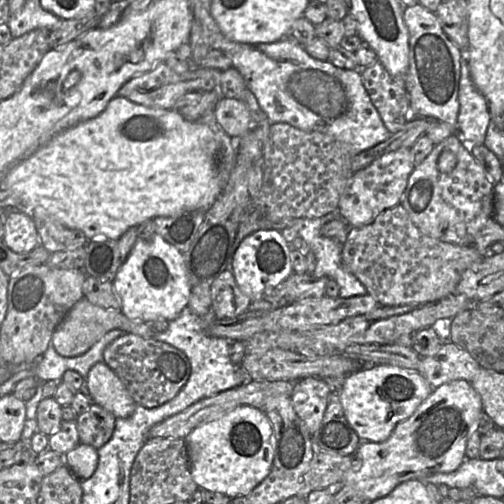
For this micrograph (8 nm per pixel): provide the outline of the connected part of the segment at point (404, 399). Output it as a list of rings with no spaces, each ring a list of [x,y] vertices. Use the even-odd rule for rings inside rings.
[[[368,365],[346,376],[340,388],[333,391],[338,391],[345,417],[358,437],[363,441],[379,443],[387,440],[395,426],[410,417],[433,389],[418,370],[392,365]]]

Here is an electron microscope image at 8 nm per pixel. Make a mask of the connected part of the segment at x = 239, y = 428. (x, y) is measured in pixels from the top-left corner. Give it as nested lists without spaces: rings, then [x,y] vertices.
[[[239,405],[220,417],[194,428],[185,438],[190,459],[190,473],[198,488],[225,494],[230,499],[248,495],[269,474],[273,462],[273,429],[267,415],[259,408]]]

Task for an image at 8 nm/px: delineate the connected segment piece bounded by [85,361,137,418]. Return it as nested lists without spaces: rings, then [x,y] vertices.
[[[103,361],[89,370],[85,388],[93,403],[111,412],[116,418],[129,417],[136,408],[137,403],[125,385]]]

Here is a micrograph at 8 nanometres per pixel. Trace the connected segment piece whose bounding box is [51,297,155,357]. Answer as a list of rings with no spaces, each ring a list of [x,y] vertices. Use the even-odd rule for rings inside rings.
[[[86,297],[81,298],[67,312],[52,334],[51,345],[63,357],[75,357],[87,352],[107,332],[120,329],[126,333],[133,333],[145,339],[154,339],[155,331],[141,320],[131,320],[121,311],[105,309],[90,303]]]

